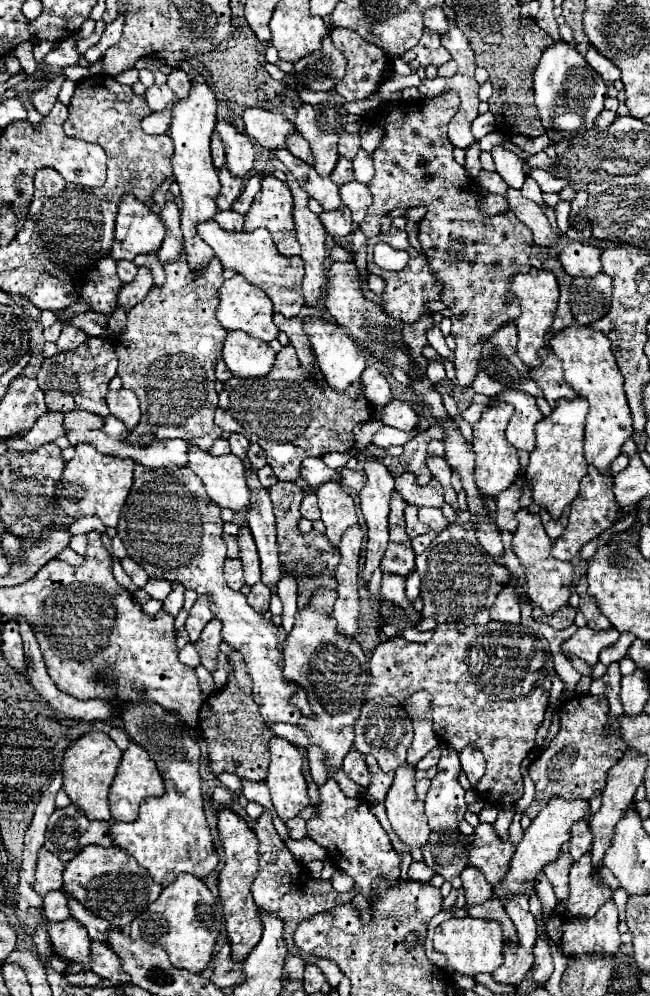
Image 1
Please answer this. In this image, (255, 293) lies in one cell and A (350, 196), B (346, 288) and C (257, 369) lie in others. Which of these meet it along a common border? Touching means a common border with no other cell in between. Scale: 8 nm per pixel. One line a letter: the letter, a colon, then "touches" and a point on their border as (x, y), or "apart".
A: apart
B: apart
C: touches (249, 335)

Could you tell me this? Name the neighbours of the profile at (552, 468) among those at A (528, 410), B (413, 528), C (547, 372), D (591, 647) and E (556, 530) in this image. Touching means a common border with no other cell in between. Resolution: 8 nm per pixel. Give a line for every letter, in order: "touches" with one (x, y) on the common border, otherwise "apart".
A: touches (534, 434)
B: apart
C: touches (565, 399)
D: apart
E: touches (551, 516)

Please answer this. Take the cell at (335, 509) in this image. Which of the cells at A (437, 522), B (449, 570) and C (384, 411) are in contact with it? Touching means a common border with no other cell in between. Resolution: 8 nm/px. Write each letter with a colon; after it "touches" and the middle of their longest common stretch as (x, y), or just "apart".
A: apart
B: apart
C: apart

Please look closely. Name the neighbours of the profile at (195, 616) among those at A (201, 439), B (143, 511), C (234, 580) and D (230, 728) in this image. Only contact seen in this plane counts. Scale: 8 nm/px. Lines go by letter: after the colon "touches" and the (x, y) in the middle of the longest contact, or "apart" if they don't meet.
A: apart
B: touches (208, 602)
C: apart
D: apart

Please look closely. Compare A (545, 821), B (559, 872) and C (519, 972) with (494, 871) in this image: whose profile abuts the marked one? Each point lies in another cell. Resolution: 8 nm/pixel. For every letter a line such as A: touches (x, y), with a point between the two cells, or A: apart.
A: touches (507, 866)
B: apart
C: apart

